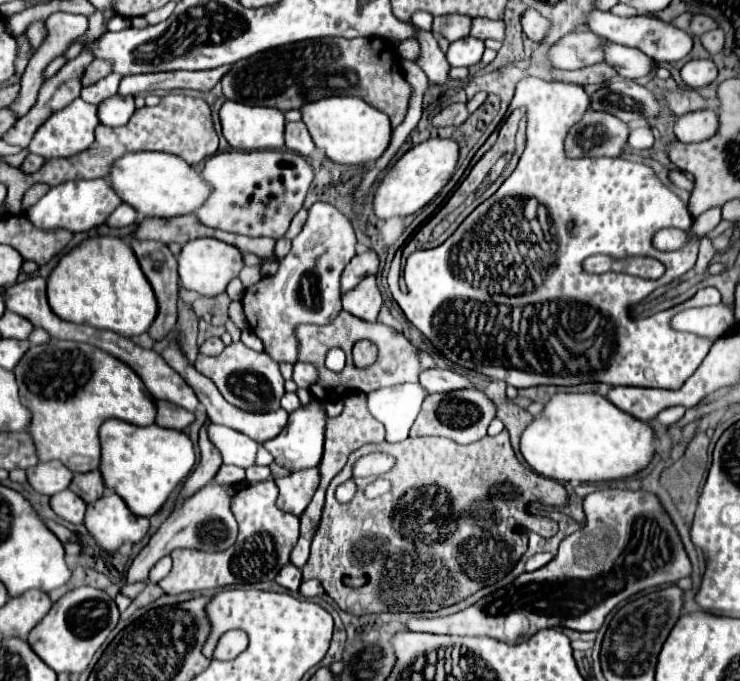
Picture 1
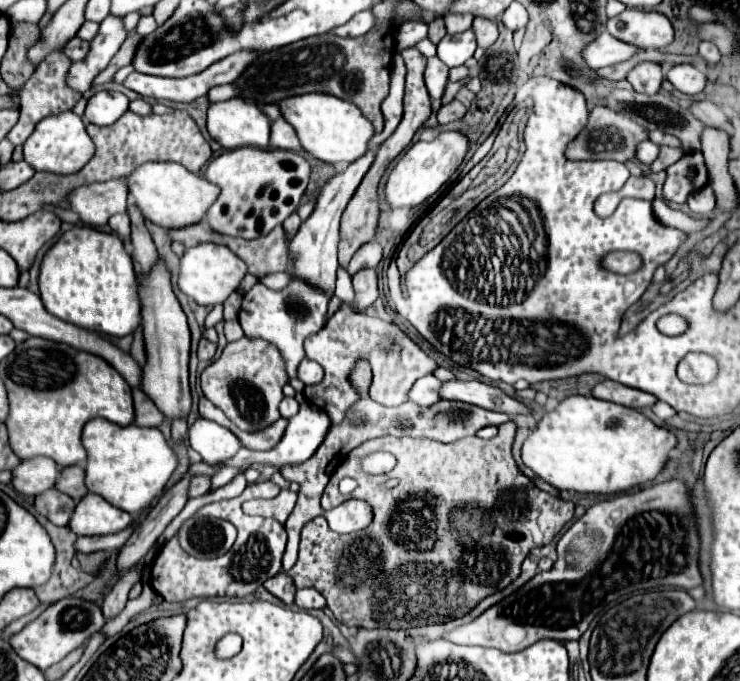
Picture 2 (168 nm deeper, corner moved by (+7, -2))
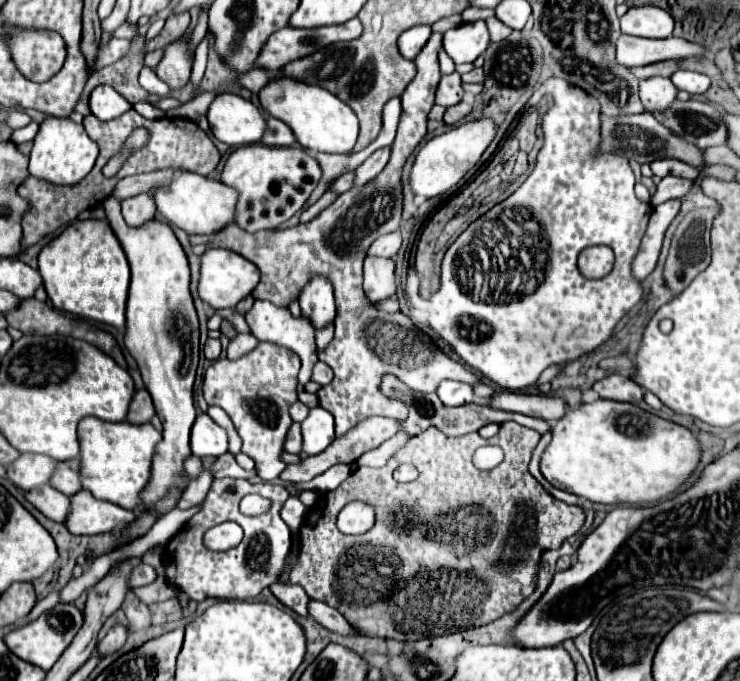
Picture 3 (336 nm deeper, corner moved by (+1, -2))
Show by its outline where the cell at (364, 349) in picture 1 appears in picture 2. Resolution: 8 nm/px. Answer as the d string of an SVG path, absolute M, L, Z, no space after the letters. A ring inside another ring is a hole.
M360 360L354 367L350 375L351 383L357 388L360 399L345 416L345 420L339 426L331 426L325 442L319 446L319 450L313 454L313 458L309 458L309 462L301 462L301 466L281 466L281 476L289 482L297 482L299 484L299 498L297 504L293 508L293 514L289 516L289 520L285 522L287 528L287 548L283 554L283 570L287 572L295 562L297 562L297 550L299 550L299 532L301 528L313 520L315 516L321 516L321 494L325 490L325 480L329 480L329 476L335 472L335 468L347 458L347 454L361 446L363 442L371 440L371 438L379 438L379 436L423 436L423 438L431 438L431 440L439 440L439 442L455 442L459 438L465 436L473 436L479 428L485 426L499 426L503 422L509 422L511 418L507 414L501 412L489 412L483 408L477 408L473 404L465 404L465 402L451 402L451 400L441 400L433 406L421 408L413 402L407 402L399 408L385 408L381 404L375 404L369 397L368 389L372 380L372 370L366 360Z

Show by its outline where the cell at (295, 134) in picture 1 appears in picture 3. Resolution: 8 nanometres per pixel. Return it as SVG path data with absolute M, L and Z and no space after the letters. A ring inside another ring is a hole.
M267 118L267 134L263 136L263 144L267 146L293 146L295 144L295 134L291 128L277 120L277 118Z

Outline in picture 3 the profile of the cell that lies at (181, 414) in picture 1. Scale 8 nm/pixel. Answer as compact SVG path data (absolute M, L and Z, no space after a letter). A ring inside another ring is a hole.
M137 390L133 396L133 402L129 406L127 422L131 424L147 424L155 416L155 408L151 402L151 396L147 390Z

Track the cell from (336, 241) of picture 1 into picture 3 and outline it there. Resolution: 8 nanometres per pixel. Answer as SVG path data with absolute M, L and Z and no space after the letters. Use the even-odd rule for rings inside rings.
M255 300L253 308L245 314L247 324L251 328L251 334L257 340L267 340L275 342L279 346L287 346L291 352L299 354L301 358L301 372L299 372L299 384L307 384L311 380L311 368L317 362L317 346L315 346L315 326L311 324L309 318L303 316L293 316L287 306L277 306L269 300Z

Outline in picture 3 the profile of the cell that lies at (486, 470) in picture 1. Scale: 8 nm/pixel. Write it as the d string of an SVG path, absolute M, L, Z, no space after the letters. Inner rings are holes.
M503 422L501 428L499 428L499 434L493 436L491 440L485 440L481 438L477 432L471 432L467 436L459 436L459 438L449 438L449 436L443 436L443 432L435 430L435 428L429 428L413 438L409 438L409 442L397 452L391 456L391 460L387 462L387 466L383 468L369 468L369 466L359 466L341 486L337 486L335 490L331 492L325 492L319 496L319 500L309 508L307 512L307 518L301 526L301 554L299 554L299 562L297 566L291 570L289 574L289 582L291 584L299 584L305 588L307 596L313 598L313 600L323 600L327 602L329 606L337 608L345 620L357 628L359 632L363 632L365 636L377 636L377 638L395 638L395 640L403 640L403 642L409 642L409 640L415 640L415 638L429 638L429 636L439 636L439 634L445 634L445 632L459 632L459 630L467 630L467 628L475 628L475 626L483 626L483 624L489 624L493 620L497 620L499 616L503 616L505 612L511 612L517 604L521 604L523 598L527 598L533 590L535 590L535 580L537 580L537 566L539 566L539 558L545 550L555 550L563 544L563 540L567 540L569 536L577 534L579 528L583 526L585 522L585 514L579 506L569 506L565 502L559 502L557 498L553 498L551 494L545 492L545 488L529 474L527 466L529 466L529 460L531 460L531 452L533 448L537 446L539 442L539 432L531 430L531 428L525 428L521 424L515 424L515 422ZM485 444L495 444L503 450L505 458L503 462L493 468L493 470L479 470L475 468L473 464L473 454L479 446L485 446ZM399 464L413 464L419 472L417 480L415 482L407 482L407 484L401 484L393 478L393 472ZM351 500L365 500L369 504L375 506L377 510L377 526L373 526L367 534L361 534L361 536L345 536L337 530L335 526L335 518L339 514L339 510L349 504Z

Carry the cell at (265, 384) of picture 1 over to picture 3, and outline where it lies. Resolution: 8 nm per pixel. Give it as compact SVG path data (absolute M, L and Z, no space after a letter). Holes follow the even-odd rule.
M259 342L255 350L243 354L237 360L215 360L203 380L203 396L209 406L221 406L233 420L241 440L243 452L255 460L261 480L275 480L285 470L281 462L283 438L291 426L289 406L297 402L297 374L301 362L299 356L283 346L271 342Z

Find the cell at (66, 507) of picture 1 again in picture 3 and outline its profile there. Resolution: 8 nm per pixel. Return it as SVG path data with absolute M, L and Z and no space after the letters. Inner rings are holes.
M39 486L37 490L27 492L25 496L39 512L43 512L47 518L55 522L65 522L71 510L71 498L67 498L63 492L55 490L53 486Z

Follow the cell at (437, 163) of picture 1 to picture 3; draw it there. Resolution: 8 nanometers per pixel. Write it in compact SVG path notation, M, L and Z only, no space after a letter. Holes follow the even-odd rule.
M475 120L475 122L465 122L461 126L455 126L453 130L431 138L425 146L421 146L411 166L409 184L413 194L433 198L449 192L465 176L465 172L477 164L479 156L485 152L493 136L495 136L495 124L491 120Z

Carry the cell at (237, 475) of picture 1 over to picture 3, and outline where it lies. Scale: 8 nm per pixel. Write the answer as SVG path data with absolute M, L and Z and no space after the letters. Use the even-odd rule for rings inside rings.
M203 470L195 480L191 480L191 482L187 484L187 488L185 488L185 492L183 492L177 508L185 510L185 508L191 508L191 506L201 504L201 502L205 500L205 496L207 496L209 488L211 488L211 482L213 482L211 474L209 474L207 470Z

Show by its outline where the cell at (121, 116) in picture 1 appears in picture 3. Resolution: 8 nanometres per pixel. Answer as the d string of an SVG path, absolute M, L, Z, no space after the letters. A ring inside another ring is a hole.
M97 86L89 98L91 112L99 120L113 120L131 110L133 106L111 86Z

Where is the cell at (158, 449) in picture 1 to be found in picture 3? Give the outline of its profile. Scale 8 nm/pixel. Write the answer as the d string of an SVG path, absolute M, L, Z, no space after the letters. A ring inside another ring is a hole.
M95 416L83 418L77 428L81 442L81 462L83 462L83 488L89 490L99 500L109 500L121 508L137 510L141 492L151 480L151 466L155 456L155 446L161 440L151 424L129 424L129 422L105 422Z

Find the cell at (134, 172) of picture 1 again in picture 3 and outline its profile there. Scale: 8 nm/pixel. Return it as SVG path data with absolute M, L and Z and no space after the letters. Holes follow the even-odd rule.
M177 172L175 178L167 184L155 190L153 200L157 204L157 212L173 226L185 230L187 234L215 234L215 230L221 230L227 222L233 220L235 202L237 202L237 190L225 186L219 180L205 178L195 172Z

